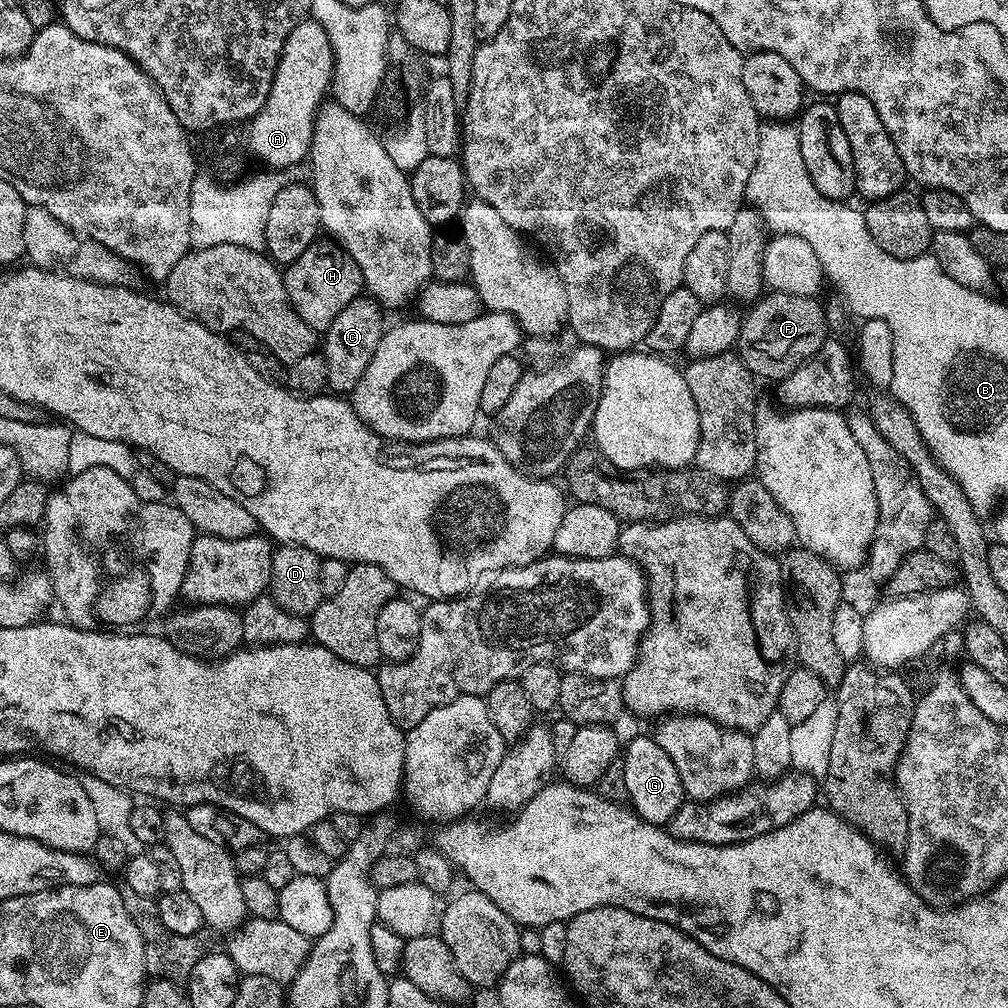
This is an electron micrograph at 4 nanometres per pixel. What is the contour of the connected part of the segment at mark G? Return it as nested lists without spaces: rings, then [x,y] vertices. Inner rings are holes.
[[[651,735],[636,736],[627,741],[622,752],[624,769],[626,770],[626,790],[628,791],[628,804],[633,812],[645,824],[667,826],[670,818],[678,814],[678,810],[686,802],[682,790],[682,778],[678,778],[678,770],[674,762],[670,762],[670,754],[658,746],[658,742]]]

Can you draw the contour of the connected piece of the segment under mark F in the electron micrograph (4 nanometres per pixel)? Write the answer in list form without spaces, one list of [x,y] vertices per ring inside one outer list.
[[[769,291],[747,309],[749,312],[740,322],[740,336],[736,340],[735,351],[753,377],[761,381],[782,381],[814,354],[818,354],[830,336],[824,308],[818,301],[811,296]]]

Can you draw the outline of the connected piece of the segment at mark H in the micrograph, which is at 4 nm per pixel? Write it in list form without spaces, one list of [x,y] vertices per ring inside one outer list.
[[[328,238],[315,240],[294,263],[283,269],[282,275],[288,301],[292,303],[296,313],[311,328],[317,330],[328,329],[330,322],[334,322],[334,318],[338,318],[338,314],[342,314],[342,310],[346,310],[346,306],[350,306],[350,302],[357,300],[364,288],[362,270],[358,270],[358,262],[354,262],[354,258],[350,258],[350,254],[345,248],[341,248],[339,244]]]

